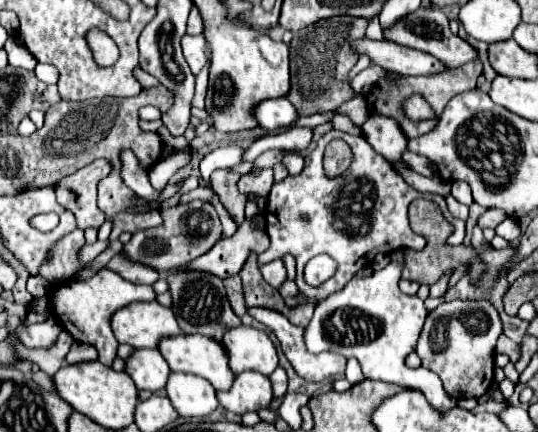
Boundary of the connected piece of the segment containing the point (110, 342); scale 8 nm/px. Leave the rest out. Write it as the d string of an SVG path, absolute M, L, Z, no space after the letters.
M98 271L88 279L72 279L66 283L58 283L54 285L54 289L48 291L48 299L52 303L52 315L58 317L58 321L74 337L74 341L94 345L100 351L100 361L104 365L112 365L118 347L118 341L110 329L112 313L132 301L152 301L154 297L156 293L150 285L130 283L114 271Z

